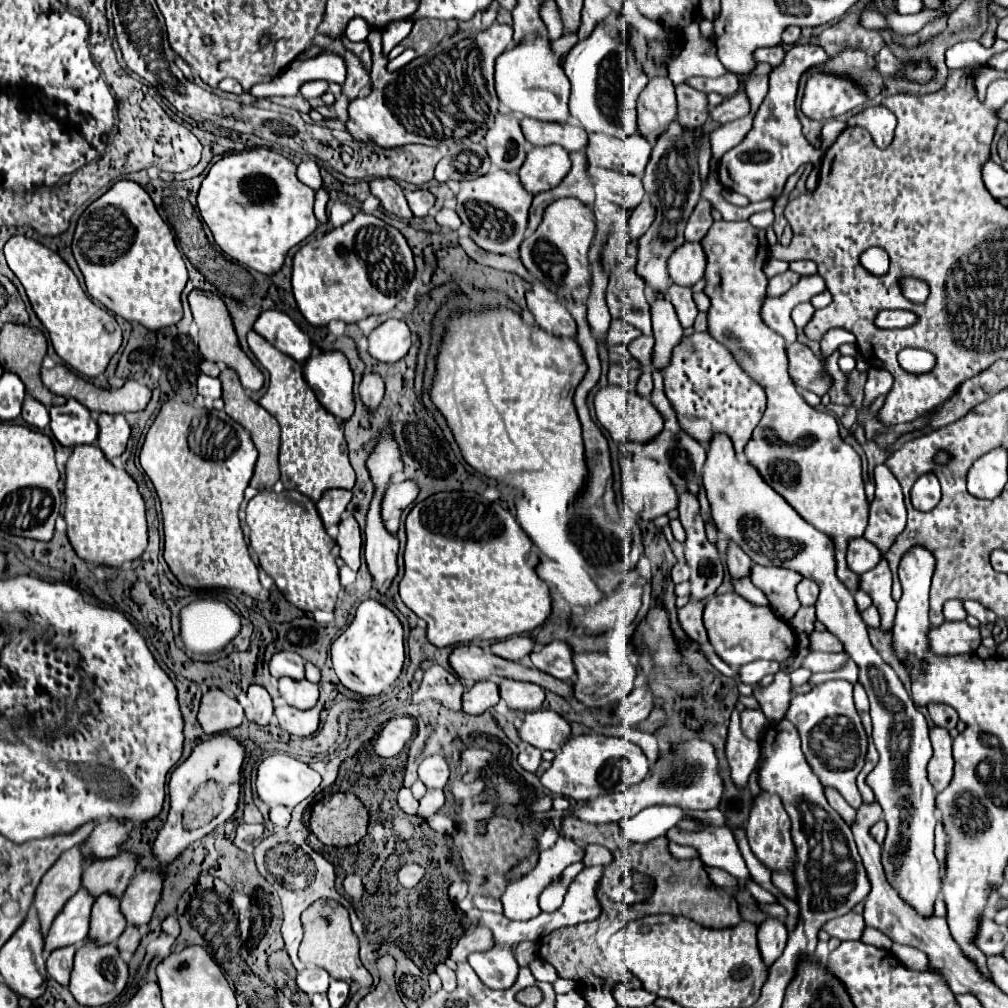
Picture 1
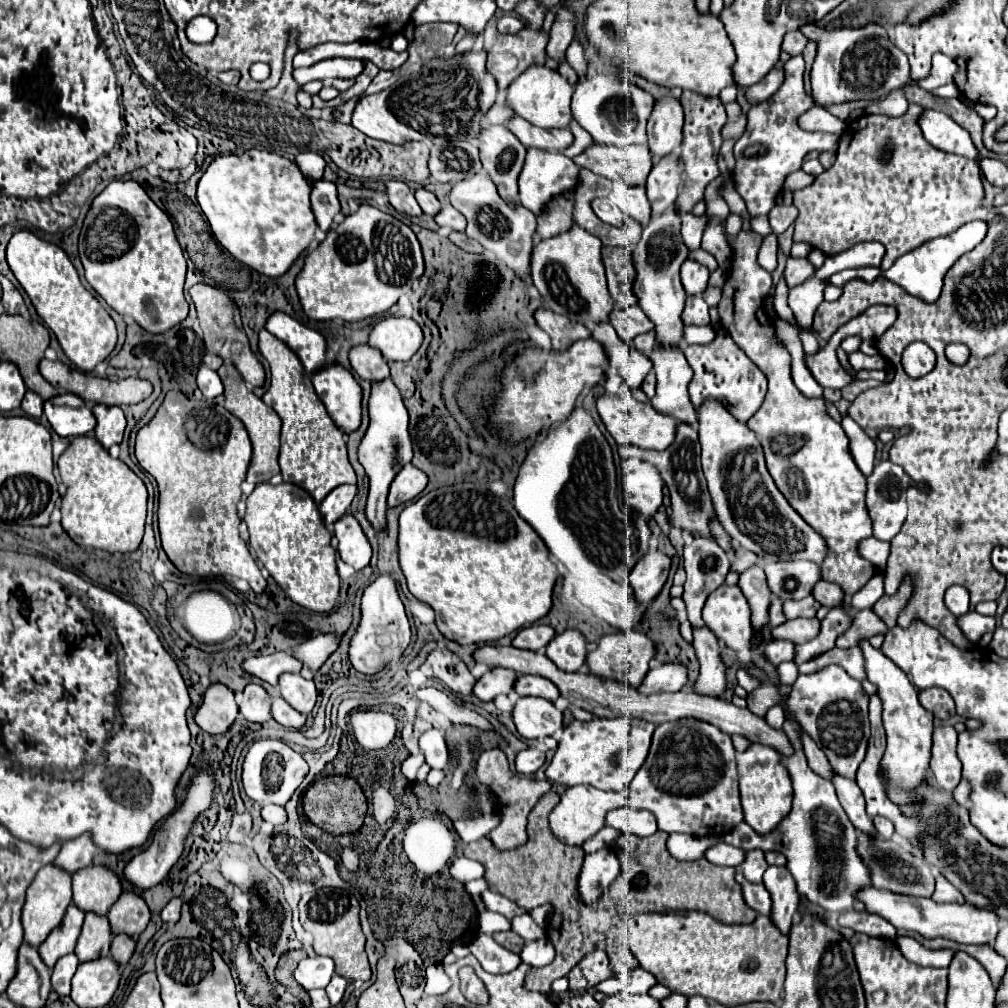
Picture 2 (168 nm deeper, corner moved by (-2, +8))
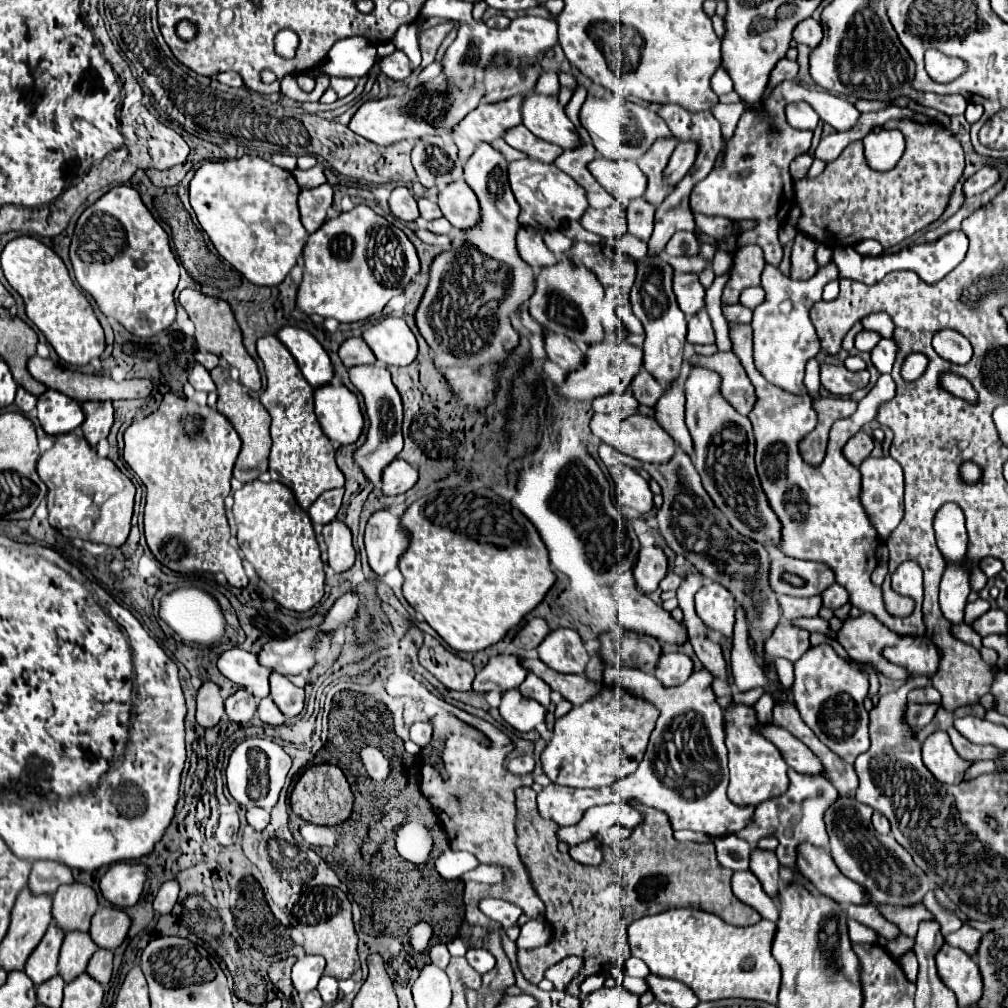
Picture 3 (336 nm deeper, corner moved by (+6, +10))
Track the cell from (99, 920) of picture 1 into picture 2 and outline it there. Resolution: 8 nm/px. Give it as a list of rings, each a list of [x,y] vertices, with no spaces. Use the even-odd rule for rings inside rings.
[[[89,912],[85,914],[85,924],[75,946],[75,956],[79,958],[79,962],[103,958],[109,954],[111,940],[113,936],[111,930],[107,928],[107,918]]]

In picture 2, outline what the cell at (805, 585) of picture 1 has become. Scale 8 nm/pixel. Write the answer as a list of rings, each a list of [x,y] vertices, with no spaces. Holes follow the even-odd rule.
[[[821,580],[817,586],[815,586],[815,592],[813,592],[815,600],[819,600],[823,606],[827,608],[837,608],[839,604],[845,602],[845,594],[843,590],[837,586],[837,584],[831,584],[831,582],[825,582]]]

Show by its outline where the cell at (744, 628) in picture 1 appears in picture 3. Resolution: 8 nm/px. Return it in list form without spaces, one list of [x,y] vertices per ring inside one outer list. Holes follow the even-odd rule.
[[[719,584],[703,586],[695,594],[695,610],[709,630],[715,630],[725,638],[733,638],[735,600],[727,588]]]

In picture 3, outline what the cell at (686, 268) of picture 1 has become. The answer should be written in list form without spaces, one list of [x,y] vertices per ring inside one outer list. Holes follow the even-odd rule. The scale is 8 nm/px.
[[[679,272],[673,278],[673,290],[677,296],[679,308],[685,312],[685,316],[693,316],[695,312],[703,310],[703,296],[705,288],[699,282],[699,274],[695,272]]]

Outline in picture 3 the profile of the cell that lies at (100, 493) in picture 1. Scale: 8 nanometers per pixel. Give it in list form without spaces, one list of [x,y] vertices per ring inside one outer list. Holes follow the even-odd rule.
[[[75,432],[57,436],[53,448],[41,454],[37,472],[49,488],[49,524],[65,538],[81,538],[107,546],[125,544],[131,530],[135,486],[109,458],[99,458],[83,436]]]

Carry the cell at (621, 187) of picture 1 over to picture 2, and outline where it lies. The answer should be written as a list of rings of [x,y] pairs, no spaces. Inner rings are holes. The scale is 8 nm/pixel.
[[[619,184],[617,196],[621,202],[619,208],[625,216],[631,216],[633,220],[637,220],[641,226],[647,226],[649,218],[651,218],[651,204],[647,200],[645,188],[627,188],[623,184]]]

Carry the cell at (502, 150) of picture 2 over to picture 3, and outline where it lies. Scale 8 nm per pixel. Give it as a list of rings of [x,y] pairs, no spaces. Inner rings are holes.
[[[481,142],[477,150],[465,164],[465,182],[475,190],[481,204],[481,224],[471,230],[457,232],[453,236],[453,248],[441,252],[431,264],[431,280],[417,310],[417,326],[427,344],[437,354],[437,364],[443,366],[445,378],[451,390],[459,396],[461,406],[477,406],[483,408],[493,398],[493,384],[485,384],[479,376],[481,368],[495,366],[503,354],[503,344],[515,332],[509,320],[509,312],[517,310],[523,302],[527,302],[535,290],[533,270],[521,260],[515,248],[515,234],[519,230],[519,204],[507,182],[507,166],[505,156],[493,148],[489,142]],[[477,254],[491,260],[477,260]]]

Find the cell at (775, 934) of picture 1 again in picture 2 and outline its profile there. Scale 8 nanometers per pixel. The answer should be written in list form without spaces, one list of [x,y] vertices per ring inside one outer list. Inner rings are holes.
[[[769,866],[763,884],[773,900],[773,914],[777,928],[781,932],[789,932],[793,924],[793,914],[799,908],[799,894],[795,890],[795,880],[791,880],[791,872],[785,866]]]

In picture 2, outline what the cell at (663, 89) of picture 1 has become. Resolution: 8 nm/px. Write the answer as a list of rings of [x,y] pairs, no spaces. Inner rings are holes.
[[[665,96],[657,100],[655,112],[647,124],[649,150],[653,158],[663,158],[683,142],[683,108],[679,100]]]

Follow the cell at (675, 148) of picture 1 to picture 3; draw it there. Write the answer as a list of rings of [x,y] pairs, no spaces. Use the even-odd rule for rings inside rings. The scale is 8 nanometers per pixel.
[[[649,254],[643,258],[643,262],[637,262],[637,278],[635,284],[631,288],[631,306],[633,306],[633,314],[641,320],[643,328],[645,328],[645,344],[643,344],[643,366],[655,376],[657,382],[661,384],[669,384],[673,380],[677,380],[681,364],[683,364],[683,346],[685,346],[685,336],[687,336],[687,320],[685,314],[679,310],[677,302],[675,302],[675,294],[673,294],[673,266],[665,262],[663,254],[655,254],[655,258],[651,258]]]

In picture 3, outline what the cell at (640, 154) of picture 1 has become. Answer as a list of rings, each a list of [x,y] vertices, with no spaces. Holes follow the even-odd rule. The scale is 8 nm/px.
[[[597,156],[587,164],[587,168],[595,180],[623,206],[627,206],[631,198],[641,196],[647,188],[647,176],[641,172],[637,162],[611,162],[609,158]]]

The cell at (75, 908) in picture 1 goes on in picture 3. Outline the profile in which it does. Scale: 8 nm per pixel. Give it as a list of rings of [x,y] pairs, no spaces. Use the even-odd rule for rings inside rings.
[[[55,922],[47,928],[43,940],[39,946],[31,952],[31,956],[25,962],[25,974],[39,986],[51,976],[57,974],[57,958],[59,958],[59,948],[63,942],[63,932],[59,932],[59,926]]]

